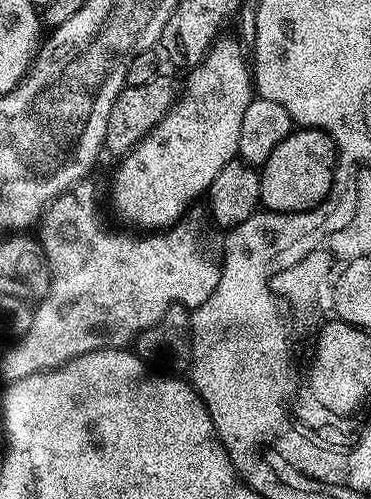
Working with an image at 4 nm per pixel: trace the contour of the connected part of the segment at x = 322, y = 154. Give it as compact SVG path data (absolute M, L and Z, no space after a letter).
M294 129L276 149L272 149L272 157L260 168L260 203L265 210L282 211L285 215L297 215L299 211L310 211L326 200L336 170L336 152L329 135L317 129Z

